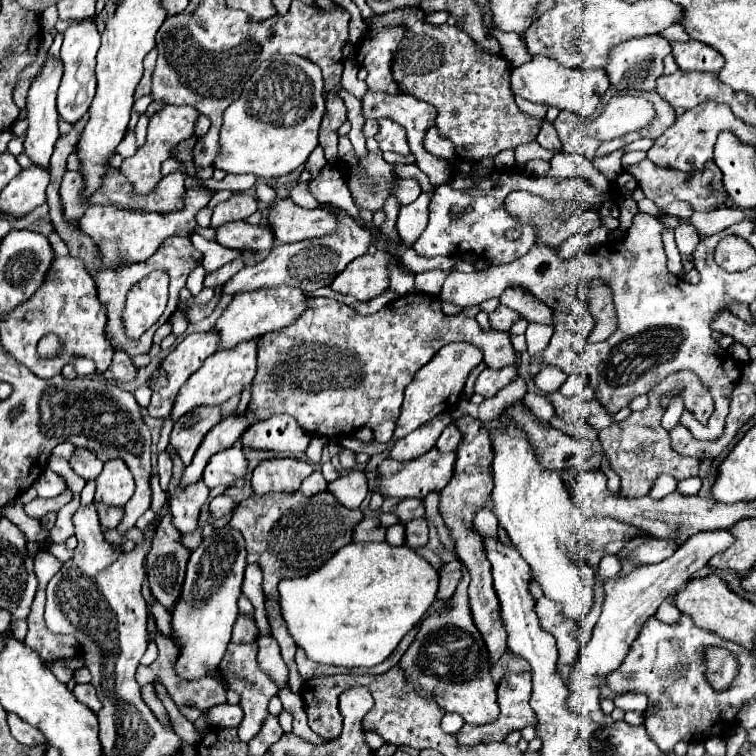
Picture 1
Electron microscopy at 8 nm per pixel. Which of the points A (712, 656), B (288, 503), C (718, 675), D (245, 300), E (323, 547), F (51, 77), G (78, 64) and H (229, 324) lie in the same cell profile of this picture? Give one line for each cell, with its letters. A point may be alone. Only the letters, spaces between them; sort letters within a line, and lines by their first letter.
A C
B E
D H
F
G

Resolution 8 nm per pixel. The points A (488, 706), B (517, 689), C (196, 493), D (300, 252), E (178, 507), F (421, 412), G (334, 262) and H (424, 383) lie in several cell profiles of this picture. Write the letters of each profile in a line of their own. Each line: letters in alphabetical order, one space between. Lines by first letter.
A
B
C E
D G
F H

